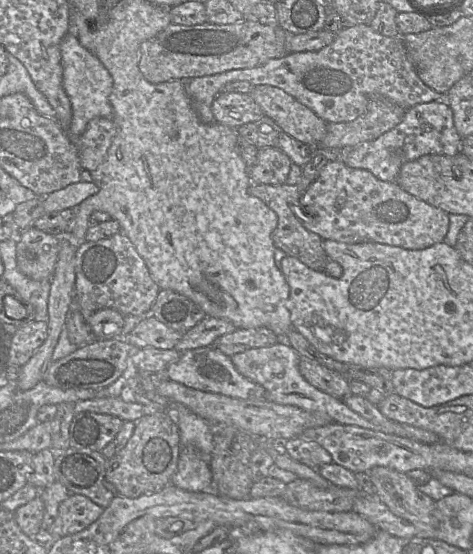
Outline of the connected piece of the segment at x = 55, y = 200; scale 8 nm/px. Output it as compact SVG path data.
M80 181L70 184L48 194L43 202L44 210L46 213L53 213L77 207L82 201L98 193L99 190L100 187L93 182Z

